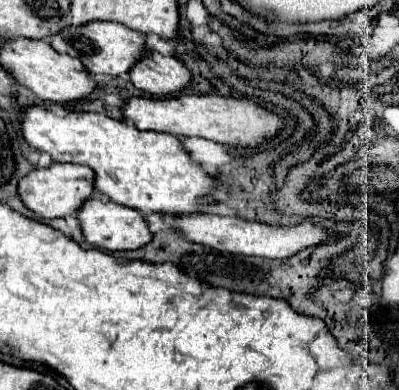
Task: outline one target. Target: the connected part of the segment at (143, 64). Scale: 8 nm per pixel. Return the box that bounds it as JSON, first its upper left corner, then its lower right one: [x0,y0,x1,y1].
[129,48,191,96]

